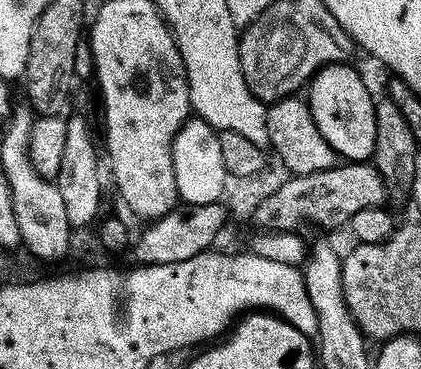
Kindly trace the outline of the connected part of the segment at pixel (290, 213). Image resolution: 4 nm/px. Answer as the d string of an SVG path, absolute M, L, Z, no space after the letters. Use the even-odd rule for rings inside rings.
M339 162L334 168L317 174L291 176L290 180L257 206L253 220L269 226L272 232L290 232L298 224L316 224L319 228L350 225L353 214L370 208L382 208L389 200L387 183L371 162Z

